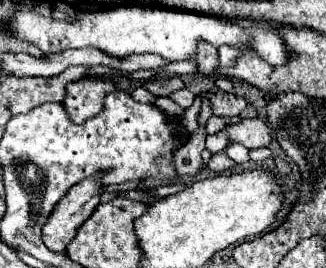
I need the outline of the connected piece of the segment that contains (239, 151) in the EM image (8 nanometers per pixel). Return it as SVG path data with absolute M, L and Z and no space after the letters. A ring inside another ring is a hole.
M238 143L226 147L226 155L228 155L232 161L236 161L236 163L246 163L246 161L250 159L250 157L248 157L248 149L246 149L244 145L238 145Z

